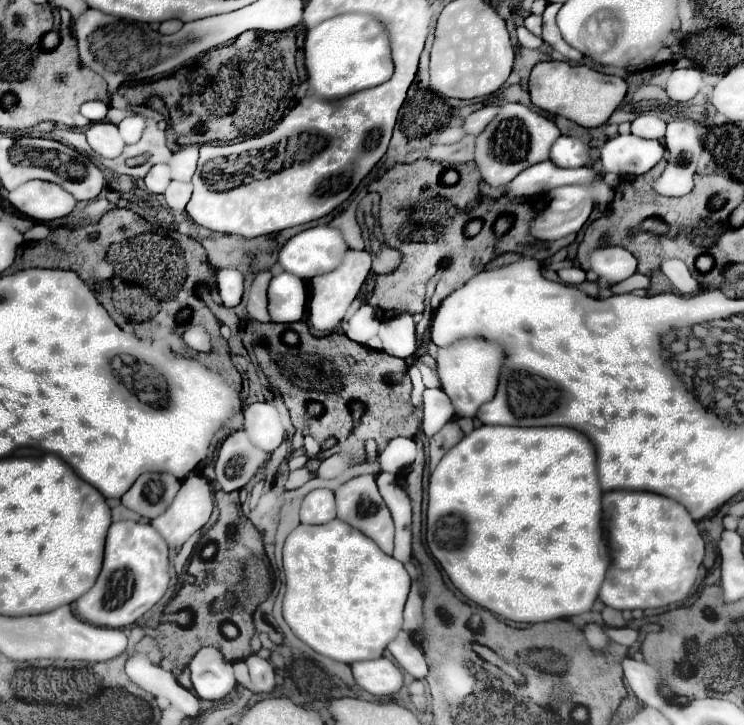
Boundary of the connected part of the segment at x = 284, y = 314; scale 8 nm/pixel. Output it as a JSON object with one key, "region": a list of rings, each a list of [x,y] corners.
{"region":[[[279,273],[267,289],[267,311],[273,323],[295,323],[303,319],[307,289],[303,279],[291,273]]]}

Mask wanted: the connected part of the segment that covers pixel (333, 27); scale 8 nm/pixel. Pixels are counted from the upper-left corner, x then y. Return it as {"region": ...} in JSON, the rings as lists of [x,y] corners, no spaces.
{"region":[[[337,15],[315,27],[307,29],[305,35],[305,69],[309,95],[335,101],[351,93],[377,87],[393,75],[393,61],[389,49],[389,37],[383,25],[369,15]]]}

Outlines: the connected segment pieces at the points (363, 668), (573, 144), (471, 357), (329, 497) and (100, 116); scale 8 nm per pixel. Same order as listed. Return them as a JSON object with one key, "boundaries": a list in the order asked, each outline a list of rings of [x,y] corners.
{"boundaries":[[[[387,657],[351,663],[355,685],[375,697],[387,697],[403,687],[403,671]]],[[[561,135],[553,143],[549,159],[559,167],[583,167],[589,163],[589,149],[581,139]]],[[[461,339],[437,353],[437,371],[441,379],[441,389],[451,399],[455,417],[475,417],[477,409],[491,401],[497,391],[497,377],[503,363],[503,349],[495,343],[483,339]]],[[[315,489],[315,491],[307,493],[301,501],[299,519],[301,519],[301,523],[309,523],[309,525],[319,525],[319,523],[327,523],[327,521],[335,519],[333,491]]],[[[87,103],[87,105],[85,105],[85,109],[87,109],[87,115],[85,115],[85,117],[87,117],[89,121],[93,121],[93,123],[95,123],[95,121],[103,121],[103,119],[105,119],[107,105],[101,105],[101,103],[99,103],[99,105],[97,105],[97,103],[89,105],[89,103]]]]}

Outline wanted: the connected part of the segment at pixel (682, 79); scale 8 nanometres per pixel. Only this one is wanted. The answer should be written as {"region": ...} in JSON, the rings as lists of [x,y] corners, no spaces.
{"region":[[[691,67],[691,69],[675,69],[667,81],[667,97],[673,101],[689,101],[697,95],[701,87],[701,71]]]}

